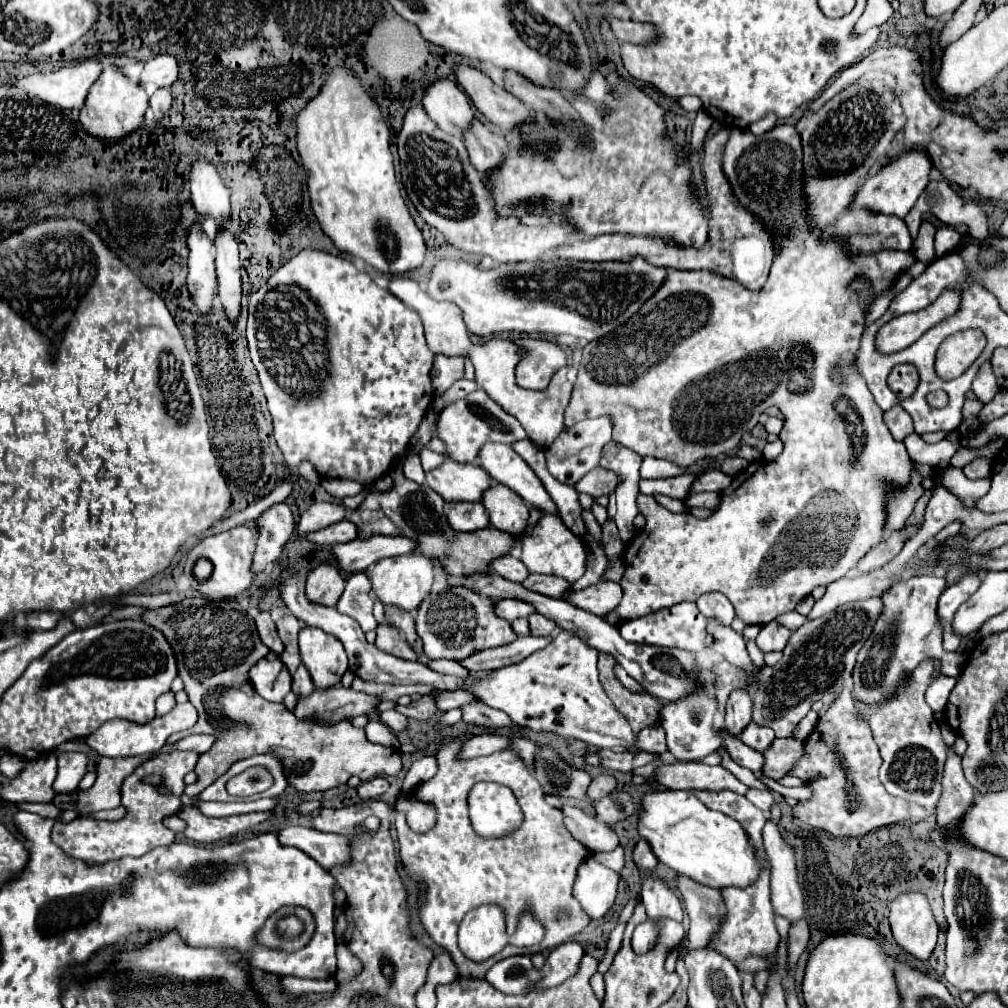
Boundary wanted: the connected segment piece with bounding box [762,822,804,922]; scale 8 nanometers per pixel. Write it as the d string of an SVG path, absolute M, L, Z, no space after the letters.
M766 822L762 834L766 854L772 864L770 900L774 912L788 918L788 922L796 922L804 916L804 894L798 884L794 848L784 842L776 824L772 822Z

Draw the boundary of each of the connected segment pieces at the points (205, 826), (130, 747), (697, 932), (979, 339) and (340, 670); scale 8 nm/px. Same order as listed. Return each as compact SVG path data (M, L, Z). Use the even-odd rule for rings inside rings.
M184 806L178 816L188 824L184 834L190 840L196 842L218 842L228 836L234 836L240 830L246 830L250 826L256 826L268 818L268 812L254 812L254 814L242 814L242 816L226 816L226 818L210 818L204 816L200 810Z
M186 702L186 704L178 704L172 712L168 712L166 716L160 716L160 718L154 718L146 724L136 724L136 722L130 722L130 720L108 720L106 724L102 724L96 732L92 732L88 738L86 738L86 744L96 750L100 756L107 757L126 757L136 756L136 754L152 754L152 752L158 752L168 736L180 732L180 730L186 730L194 724L194 716L196 716L196 708Z
M686 876L676 878L676 888L684 898L684 906L690 916L687 948L700 948L710 942L710 932L714 932L714 924L718 924L720 916L726 912L722 908L720 892Z
M967 329L948 336L936 354L936 374L942 380L958 378L976 360L987 341L979 329Z
M304 628L300 632L300 658L312 676L314 688L320 692L338 686L348 668L342 642L320 628Z

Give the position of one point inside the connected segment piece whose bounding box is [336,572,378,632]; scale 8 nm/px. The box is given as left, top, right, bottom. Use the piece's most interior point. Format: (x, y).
(356, 602)

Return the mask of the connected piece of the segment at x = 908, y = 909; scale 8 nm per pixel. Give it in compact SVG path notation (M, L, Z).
M920 892L900 894L890 902L890 928L898 946L918 960L928 960L938 936L930 904Z

